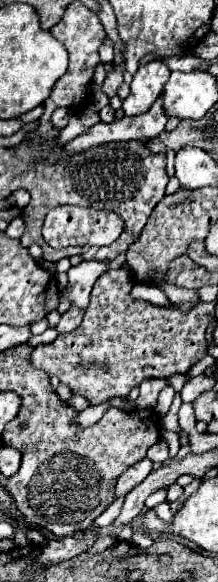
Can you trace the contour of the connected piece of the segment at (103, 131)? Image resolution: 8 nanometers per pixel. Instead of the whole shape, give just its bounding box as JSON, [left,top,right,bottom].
[63,98,167,157]

